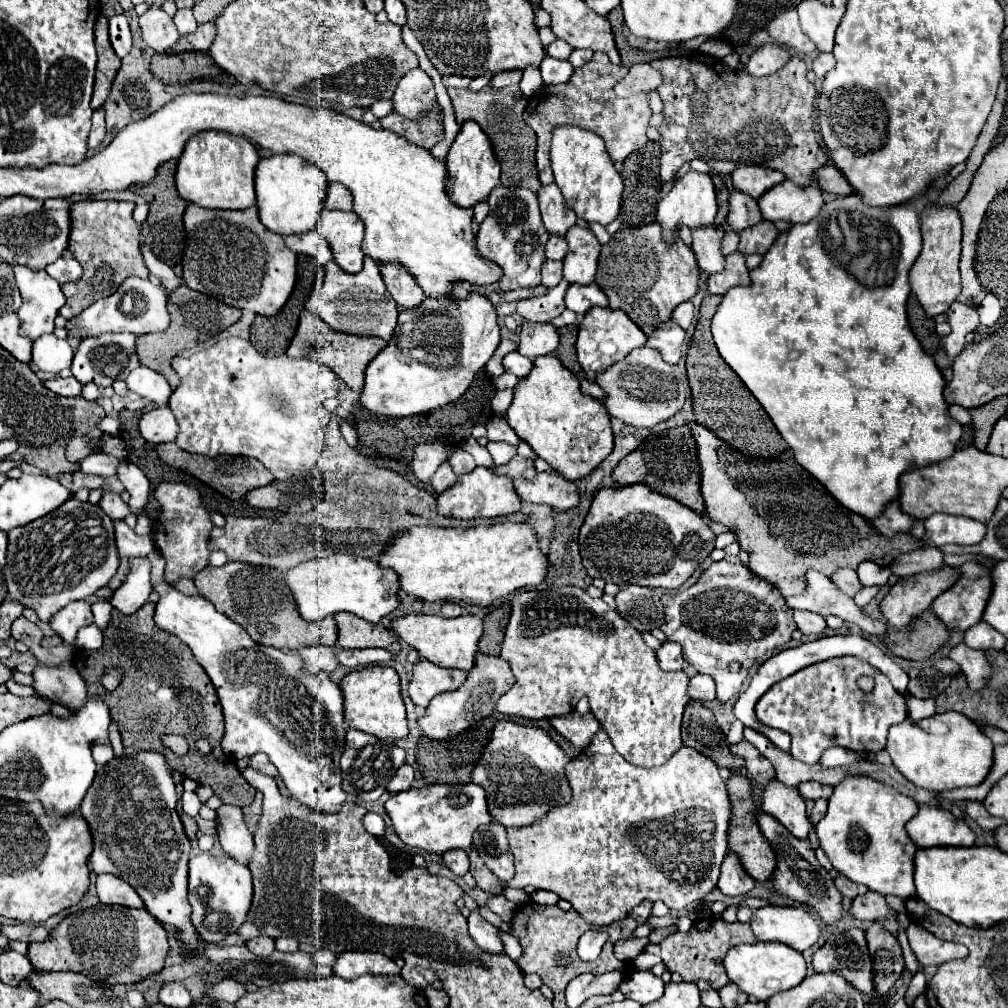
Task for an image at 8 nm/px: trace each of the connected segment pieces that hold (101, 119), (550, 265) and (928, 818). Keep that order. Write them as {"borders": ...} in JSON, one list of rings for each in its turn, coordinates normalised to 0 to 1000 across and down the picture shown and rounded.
{"borders":[[[[94,108],[92,110],[92,126],[90,126],[90,132],[88,132],[88,148],[98,146],[102,136],[104,136],[104,110]]],[[[541,257],[539,267],[537,267],[537,273],[539,273],[539,283],[541,283],[541,285],[553,283],[553,281],[559,277],[559,261],[557,261],[557,259]]],[[[914,799],[912,807],[898,818],[898,822],[912,842],[967,838],[967,826],[955,814],[949,814],[943,805],[926,799]]]]}

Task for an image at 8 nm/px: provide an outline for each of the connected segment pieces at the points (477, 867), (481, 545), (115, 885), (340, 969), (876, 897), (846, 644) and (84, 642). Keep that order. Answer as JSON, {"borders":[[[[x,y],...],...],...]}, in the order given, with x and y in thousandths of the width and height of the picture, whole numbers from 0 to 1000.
{"borders":[[[[471,842],[465,844],[465,852],[467,852],[467,866],[473,874],[473,880],[479,882],[481,886],[487,888],[497,888],[499,886],[499,878],[495,878],[495,872],[483,862],[483,858],[479,856],[479,852],[475,850],[475,846]]],[[[491,519],[475,523],[412,523],[398,529],[378,551],[376,561],[396,570],[398,584],[420,596],[453,596],[487,600],[513,584],[533,582],[545,563],[535,545],[531,525],[523,519]]],[[[108,866],[96,868],[96,888],[100,896],[106,898],[124,898],[124,900],[142,902],[142,894],[136,888],[136,884],[130,878],[126,878],[126,874]]],[[[348,943],[336,945],[334,955],[330,957],[330,965],[338,971],[354,971],[362,965],[370,967],[396,967],[396,959],[390,951],[380,945],[366,945],[366,943]]],[[[862,884],[862,886],[846,892],[844,906],[852,914],[874,914],[874,912],[884,908],[884,902],[882,902],[876,888]]],[[[828,630],[828,632],[816,632],[816,634],[811,634],[811,636],[805,636],[805,638],[797,638],[797,640],[793,640],[793,642],[787,642],[787,644],[779,644],[779,646],[767,650],[765,654],[761,654],[761,656],[753,662],[753,666],[747,670],[747,674],[745,674],[741,686],[733,689],[733,693],[731,693],[731,697],[729,697],[729,711],[731,711],[739,721],[744,721],[745,723],[749,723],[749,725],[757,727],[757,729],[763,731],[771,741],[775,741],[777,745],[781,745],[781,727],[757,719],[757,717],[749,711],[749,697],[751,697],[751,695],[763,686],[763,682],[769,680],[771,676],[775,676],[775,674],[779,674],[779,672],[783,672],[783,670],[787,670],[787,668],[791,668],[791,666],[795,666],[795,664],[799,664],[799,662],[803,662],[803,660],[807,660],[807,658],[820,656],[820,654],[826,654],[826,652],[838,652],[838,650],[850,650],[852,654],[858,654],[860,658],[864,658],[866,662],[870,662],[870,664],[884,676],[884,680],[886,680],[894,689],[900,686],[900,678],[902,678],[900,668],[898,668],[882,650],[878,650],[870,640],[866,640],[864,636],[860,636],[860,634],[852,632],[852,630]]],[[[94,620],[78,624],[78,628],[74,632],[74,642],[92,646],[98,644],[98,640],[102,640],[102,630]]]]}

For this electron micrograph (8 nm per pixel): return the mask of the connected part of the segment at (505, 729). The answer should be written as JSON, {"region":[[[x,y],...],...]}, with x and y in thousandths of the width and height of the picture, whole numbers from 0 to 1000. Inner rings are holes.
{"region":[[[501,713],[501,715],[491,717],[487,735],[485,735],[477,755],[469,763],[469,777],[477,779],[481,783],[483,795],[485,795],[485,805],[487,805],[491,816],[497,816],[501,820],[519,820],[519,818],[527,818],[529,814],[535,814],[549,801],[563,799],[566,795],[566,781],[561,771],[561,759],[564,755],[566,753],[559,747],[559,743],[539,723],[515,719],[515,717]]]}

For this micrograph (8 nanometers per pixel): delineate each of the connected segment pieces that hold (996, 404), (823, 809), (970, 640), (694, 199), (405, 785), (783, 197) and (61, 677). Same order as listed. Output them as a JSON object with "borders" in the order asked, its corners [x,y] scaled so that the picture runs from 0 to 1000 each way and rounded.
{"borders":[[[[987,394],[987,398],[981,398],[979,402],[973,402],[971,406],[963,406],[963,414],[965,414],[965,424],[967,424],[967,443],[969,445],[977,445],[983,426],[987,422],[989,416],[993,416],[999,408],[999,394]]],[[[809,793],[809,799],[807,799],[805,807],[803,807],[807,818],[809,818],[813,813],[816,813],[818,807],[820,807],[820,795],[818,795],[818,793]]],[[[971,616],[967,622],[957,626],[957,640],[961,640],[963,644],[996,644],[998,638],[999,634],[977,616]]],[[[682,170],[676,178],[672,178],[668,188],[652,203],[652,219],[656,221],[658,235],[664,241],[668,239],[668,229],[674,225],[674,221],[680,221],[686,227],[701,225],[707,223],[709,211],[711,211],[711,193],[709,193],[709,184],[705,180],[705,174],[691,172],[691,170]]],[[[402,757],[400,761],[396,761],[396,763],[394,763],[392,771],[386,775],[384,785],[386,785],[388,789],[392,789],[392,787],[396,787],[396,785],[406,783],[406,781],[408,781],[408,777],[410,777],[410,761]]],[[[779,178],[777,182],[757,191],[751,201],[757,217],[761,219],[801,221],[816,205],[816,191],[807,184],[793,186],[787,180]]],[[[63,658],[59,662],[37,660],[33,668],[33,684],[53,695],[76,707],[86,697],[86,682],[76,664],[70,658]]]]}

